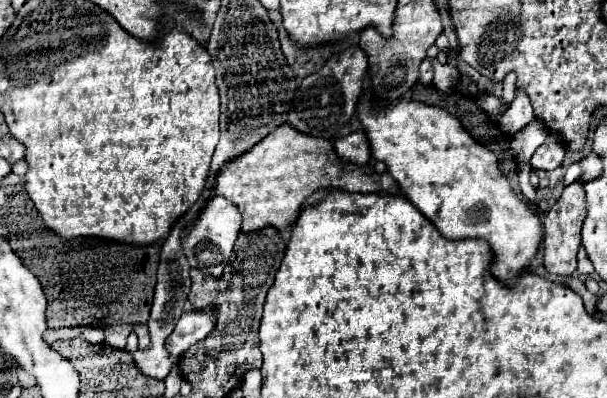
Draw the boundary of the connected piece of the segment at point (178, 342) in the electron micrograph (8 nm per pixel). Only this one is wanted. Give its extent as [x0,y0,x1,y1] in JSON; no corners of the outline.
[165,305,217,359]

